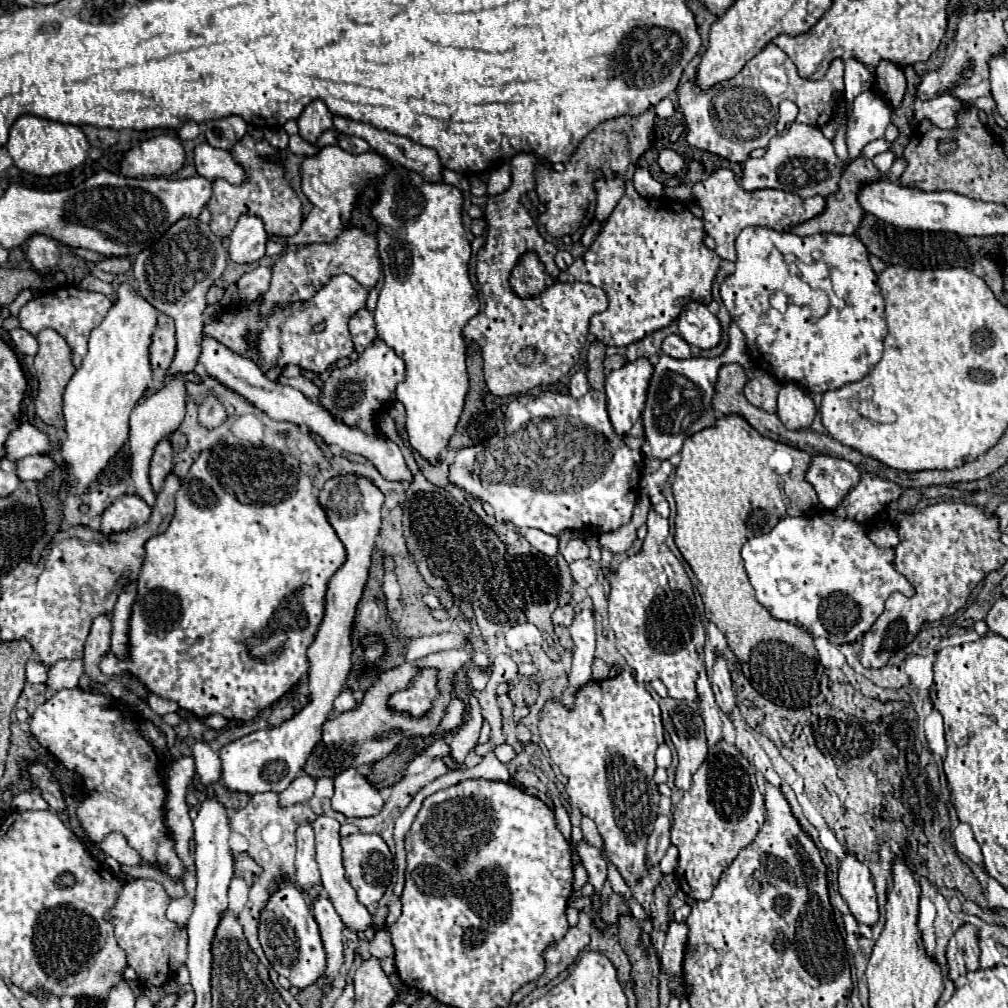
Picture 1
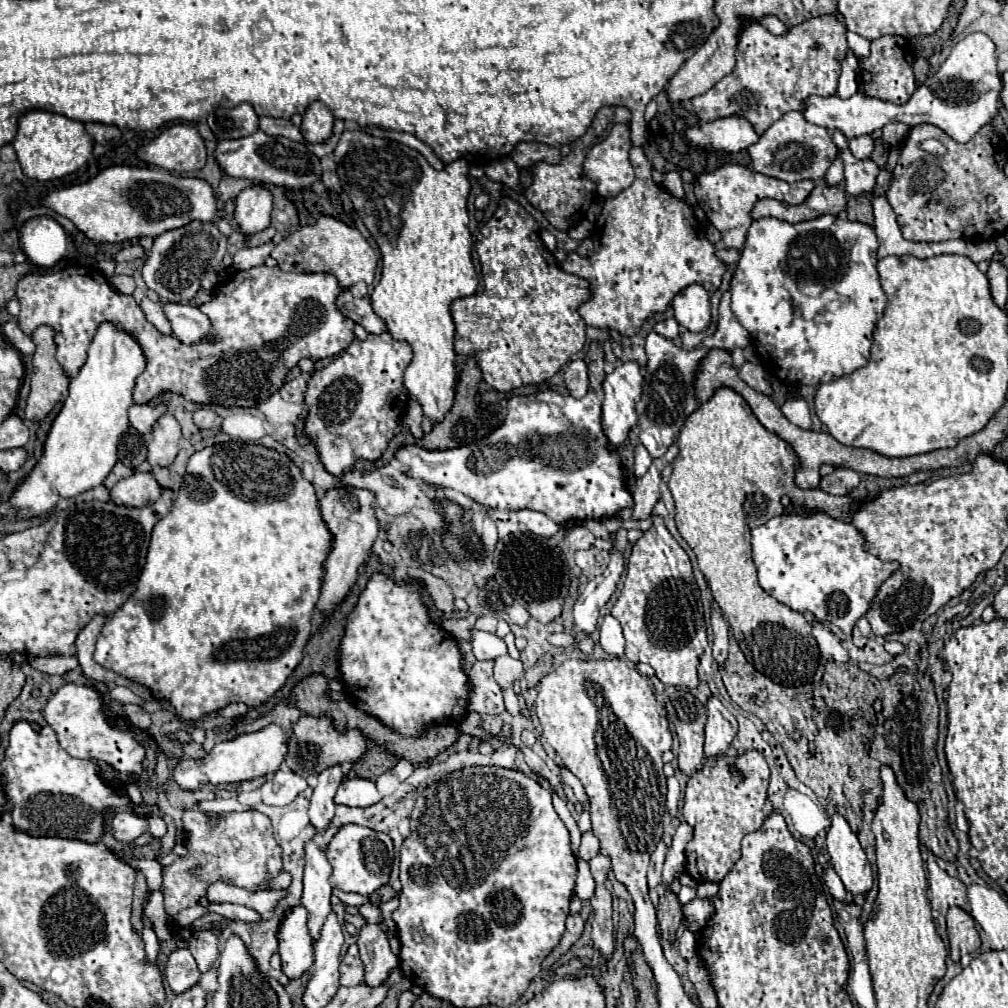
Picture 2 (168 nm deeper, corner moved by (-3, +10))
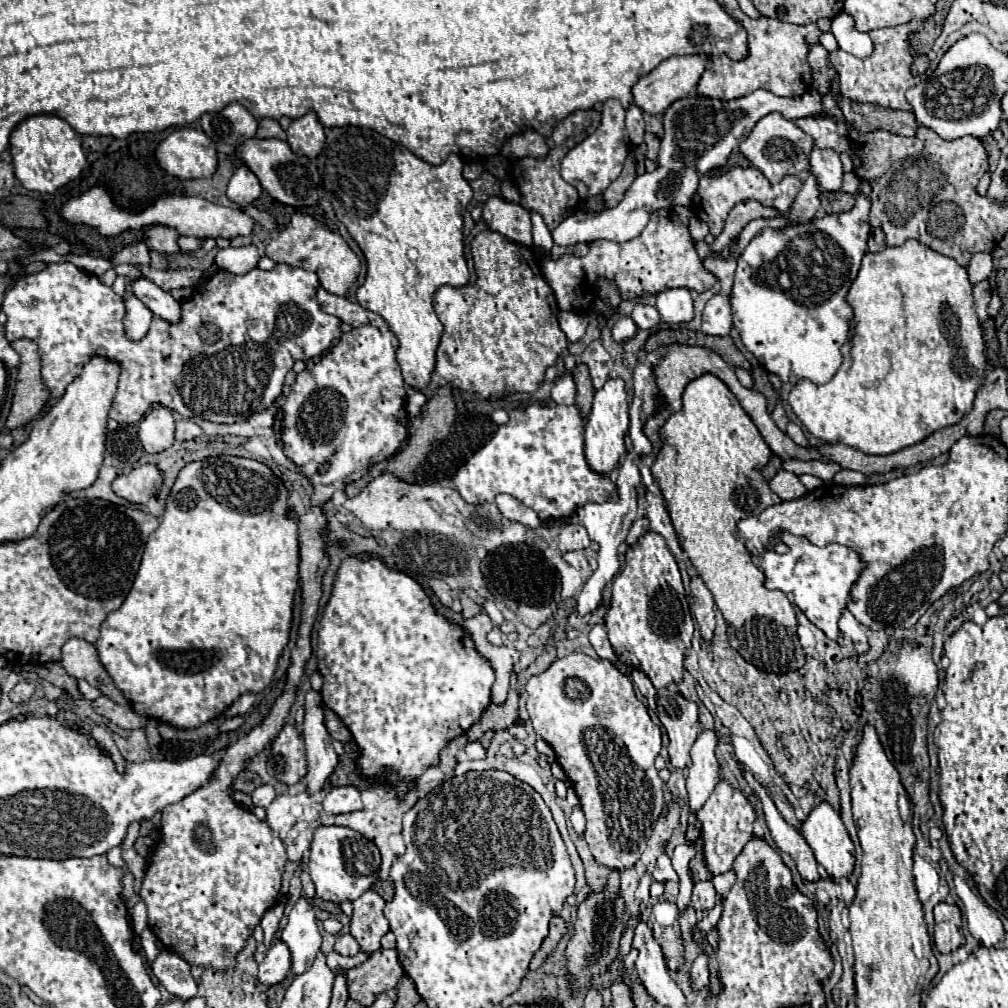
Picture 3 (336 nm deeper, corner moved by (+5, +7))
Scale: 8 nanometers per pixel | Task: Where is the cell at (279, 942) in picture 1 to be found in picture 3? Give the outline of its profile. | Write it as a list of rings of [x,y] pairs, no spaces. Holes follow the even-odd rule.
[[[275,941],[269,949],[263,963],[259,963],[259,983],[263,985],[277,985],[281,983],[291,971],[291,951],[283,941]]]

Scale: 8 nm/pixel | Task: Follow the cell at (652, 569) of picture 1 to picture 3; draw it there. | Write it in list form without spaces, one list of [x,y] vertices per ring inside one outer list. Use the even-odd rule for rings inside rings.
[[[647,531],[627,549],[625,567],[613,579],[613,597],[611,609],[605,615],[605,627],[619,661],[641,669],[655,687],[683,681],[683,659],[691,647],[693,617],[677,561],[659,533]]]

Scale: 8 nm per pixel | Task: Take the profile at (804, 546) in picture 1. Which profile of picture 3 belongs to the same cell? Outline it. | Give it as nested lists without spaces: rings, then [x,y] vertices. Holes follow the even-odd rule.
[[[777,533],[771,537],[767,551],[759,557],[759,569],[765,575],[765,587],[783,591],[793,599],[793,603],[807,615],[807,619],[817,625],[829,639],[839,637],[839,619],[847,607],[847,597],[851,595],[851,585],[859,581],[859,573],[863,573],[867,565],[859,559],[853,549],[843,545],[827,545],[815,547],[805,537],[797,537],[793,533]],[[785,543],[789,547],[787,553],[773,551],[773,545]]]

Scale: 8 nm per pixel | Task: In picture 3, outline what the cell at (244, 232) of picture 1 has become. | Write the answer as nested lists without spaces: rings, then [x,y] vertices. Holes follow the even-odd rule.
[[[245,165],[237,167],[229,181],[227,197],[233,203],[237,203],[241,209],[247,209],[255,199],[259,199],[259,195],[261,195],[259,179]]]

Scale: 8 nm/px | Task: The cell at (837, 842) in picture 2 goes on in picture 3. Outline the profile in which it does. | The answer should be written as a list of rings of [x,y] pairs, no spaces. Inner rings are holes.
[[[821,803],[817,805],[809,817],[803,821],[803,827],[801,827],[801,835],[807,839],[809,847],[815,851],[815,857],[817,857],[817,863],[821,867],[825,867],[825,871],[833,877],[833,879],[843,879],[843,877],[849,877],[853,873],[853,867],[855,867],[855,847],[853,847],[853,841],[839,817],[837,811],[833,811],[833,807],[829,803]]]

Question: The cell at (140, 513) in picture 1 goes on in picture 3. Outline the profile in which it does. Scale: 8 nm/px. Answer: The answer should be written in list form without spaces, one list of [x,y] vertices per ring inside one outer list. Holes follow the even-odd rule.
[[[141,465],[135,467],[129,475],[121,475],[113,481],[113,491],[137,505],[145,505],[151,497],[159,493],[163,479],[157,467],[153,465]]]

